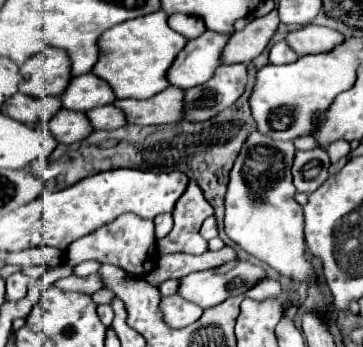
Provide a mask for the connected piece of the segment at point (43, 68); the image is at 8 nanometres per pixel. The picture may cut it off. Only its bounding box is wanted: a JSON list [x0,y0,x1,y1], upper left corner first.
[20,47,70,97]

